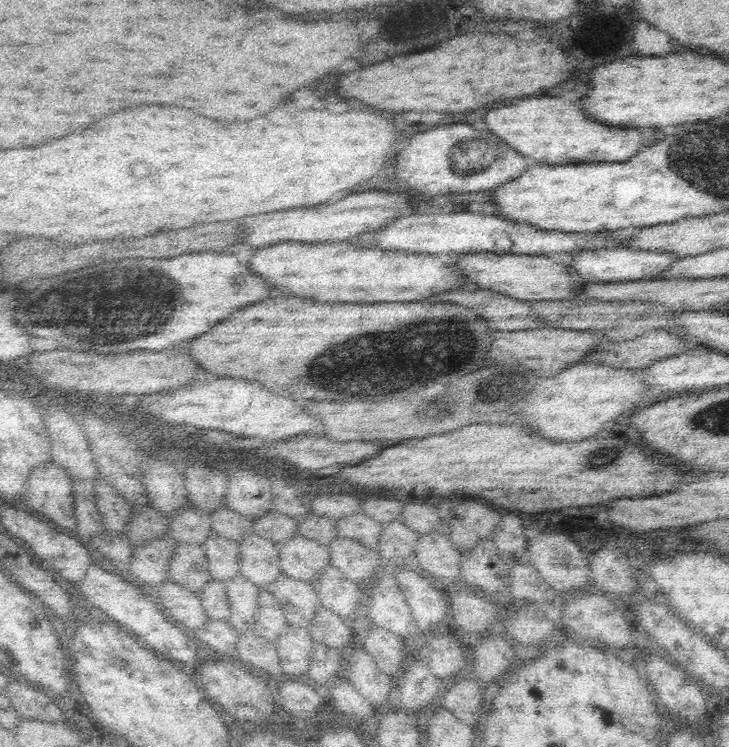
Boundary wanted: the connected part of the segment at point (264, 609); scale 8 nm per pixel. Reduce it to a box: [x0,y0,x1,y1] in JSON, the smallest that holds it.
[254,588,286,640]

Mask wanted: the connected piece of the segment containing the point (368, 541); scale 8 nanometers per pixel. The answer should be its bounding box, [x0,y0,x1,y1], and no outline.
[336,510,383,549]

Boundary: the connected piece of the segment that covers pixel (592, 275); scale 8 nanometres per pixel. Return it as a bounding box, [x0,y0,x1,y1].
[564,249,679,283]

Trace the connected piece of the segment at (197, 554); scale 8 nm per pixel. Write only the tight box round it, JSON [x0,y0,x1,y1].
[168,542,211,596]

